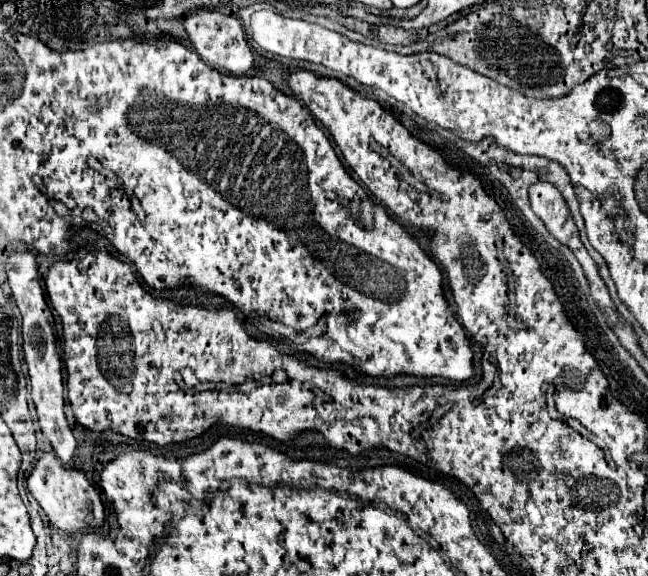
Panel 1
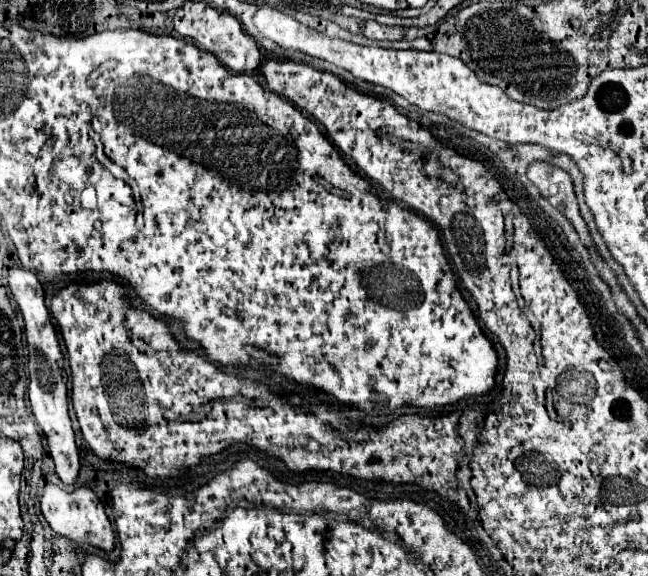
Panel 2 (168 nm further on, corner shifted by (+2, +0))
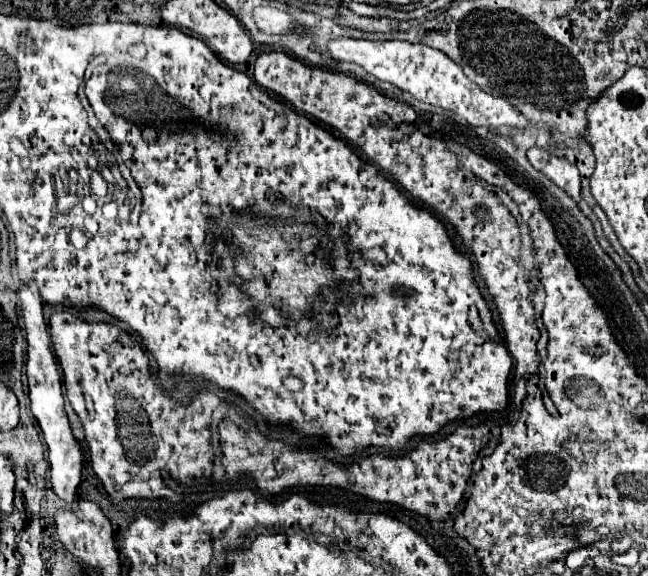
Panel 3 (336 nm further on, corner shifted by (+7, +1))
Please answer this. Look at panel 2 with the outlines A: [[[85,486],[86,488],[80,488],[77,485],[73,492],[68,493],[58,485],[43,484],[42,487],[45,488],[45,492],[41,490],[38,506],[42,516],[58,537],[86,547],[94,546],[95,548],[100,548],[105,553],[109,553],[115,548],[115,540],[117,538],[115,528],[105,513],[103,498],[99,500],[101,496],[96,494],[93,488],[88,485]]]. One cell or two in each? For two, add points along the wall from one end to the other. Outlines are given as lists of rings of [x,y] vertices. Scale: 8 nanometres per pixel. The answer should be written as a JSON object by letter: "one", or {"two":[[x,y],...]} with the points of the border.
{"A":"one"}

